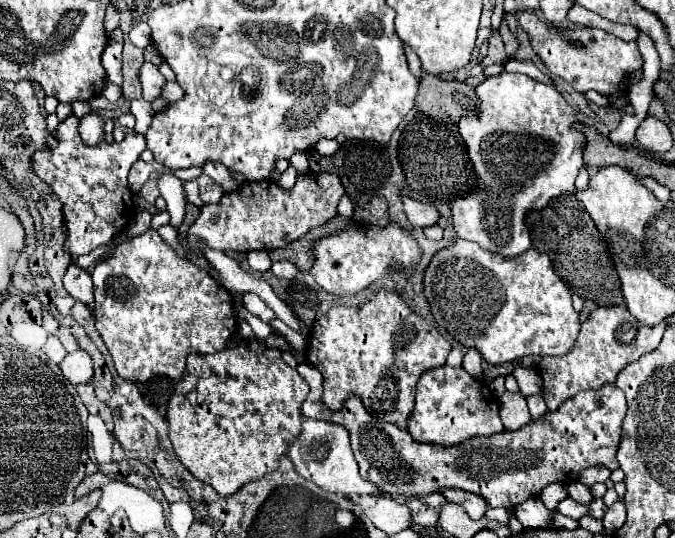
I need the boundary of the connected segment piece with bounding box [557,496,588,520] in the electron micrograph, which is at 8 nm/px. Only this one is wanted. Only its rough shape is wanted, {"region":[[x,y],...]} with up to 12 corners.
{"region":[[570,496],[558,504],[564,516],[582,518],[588,506],[574,502]]}

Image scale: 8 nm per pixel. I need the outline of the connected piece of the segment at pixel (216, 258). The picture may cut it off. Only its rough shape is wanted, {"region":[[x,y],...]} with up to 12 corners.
{"region":[[204,250],[232,294],[256,292],[290,328],[300,330],[294,312],[270,284],[246,272],[220,250]]}

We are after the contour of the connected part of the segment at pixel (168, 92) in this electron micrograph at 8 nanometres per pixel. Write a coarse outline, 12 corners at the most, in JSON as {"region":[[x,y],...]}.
{"region":[[166,81],[161,97],[169,103],[183,96],[176,81]]}

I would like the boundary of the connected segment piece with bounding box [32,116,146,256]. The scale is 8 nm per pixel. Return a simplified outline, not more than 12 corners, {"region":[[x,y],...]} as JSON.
{"region":[[76,116],[32,172],[62,202],[70,256],[128,226],[128,170],[144,136],[82,142]]}

